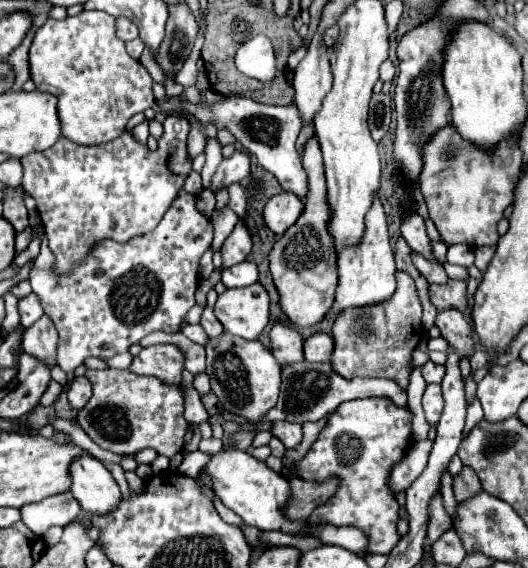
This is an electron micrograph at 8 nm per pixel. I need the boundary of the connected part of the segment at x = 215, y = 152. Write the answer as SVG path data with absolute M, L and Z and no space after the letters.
M207 138L207 146L205 146L205 166L201 170L201 178L203 178L203 190L209 188L209 180L213 178L213 172L217 170L217 166L223 160L223 146L217 138Z

